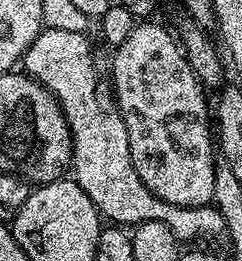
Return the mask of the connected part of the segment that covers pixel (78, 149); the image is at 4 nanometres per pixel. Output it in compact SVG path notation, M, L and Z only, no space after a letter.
M45 28L38 32L38 36L32 41L32 45L22 56L20 63L25 74L35 79L44 89L48 89L54 94L54 99L60 105L64 117L68 121L68 129L72 137L72 157L70 166L72 168L72 178L74 182L88 193L88 197L96 205L99 216L103 220L114 225L137 225L148 221L160 221L166 223L168 229L180 241L186 239L214 239L225 232L224 217L218 212L217 207L177 207L168 205L160 201L140 181L136 169L132 165L132 153L128 149L128 129L124 129L122 115L116 109L112 109L112 99L102 88L102 83L98 80L98 63L94 60L94 47L86 40L83 33L67 33L64 29Z

